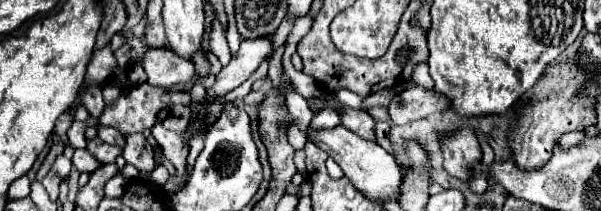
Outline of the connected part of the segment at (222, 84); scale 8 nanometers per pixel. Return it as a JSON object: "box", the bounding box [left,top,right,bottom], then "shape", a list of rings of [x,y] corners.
{"box":[205,34,273,98],"shape":[[[273,34],[271,38],[255,38],[255,42],[241,40],[241,48],[237,54],[231,56],[231,62],[227,68],[223,68],[217,74],[217,82],[211,90],[207,90],[205,98],[215,98],[223,96],[231,90],[235,90],[239,84],[243,84],[263,60],[273,52]]]}

